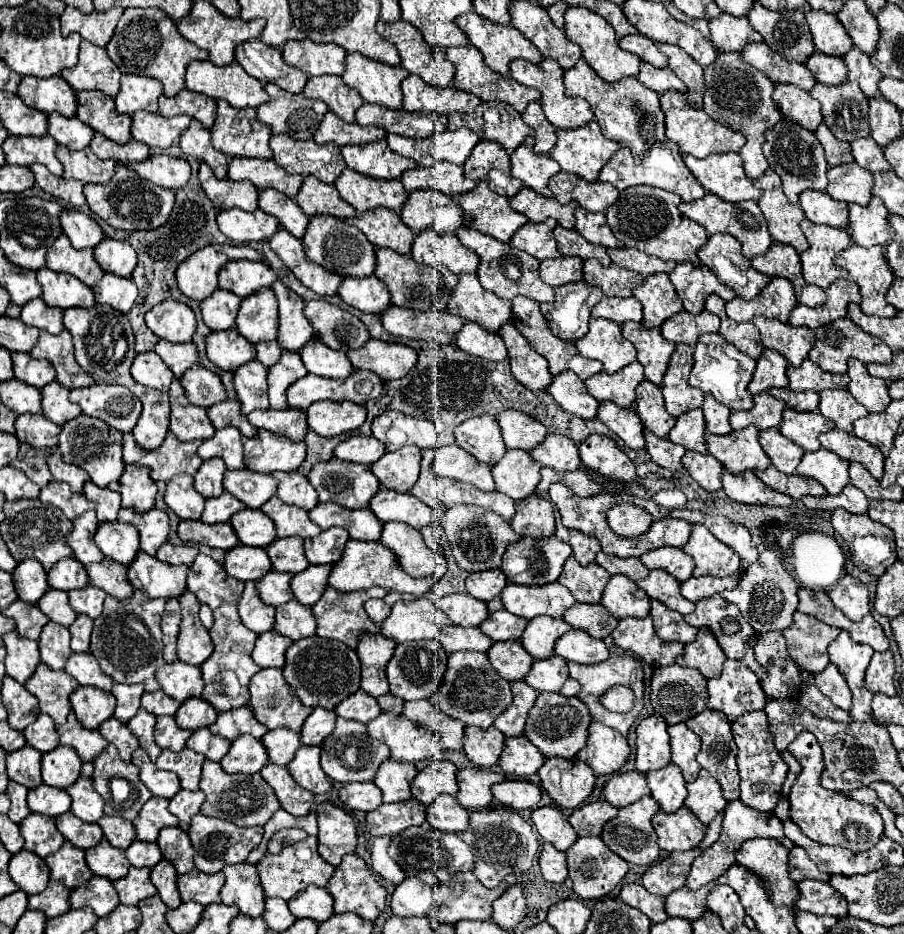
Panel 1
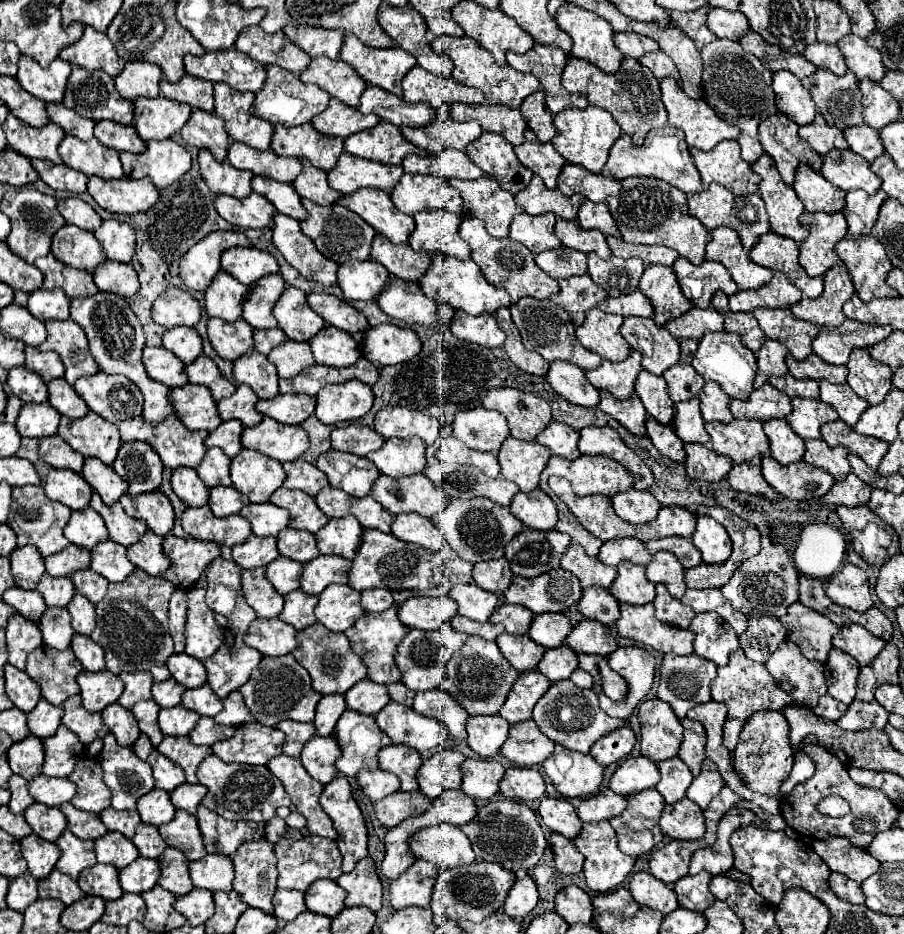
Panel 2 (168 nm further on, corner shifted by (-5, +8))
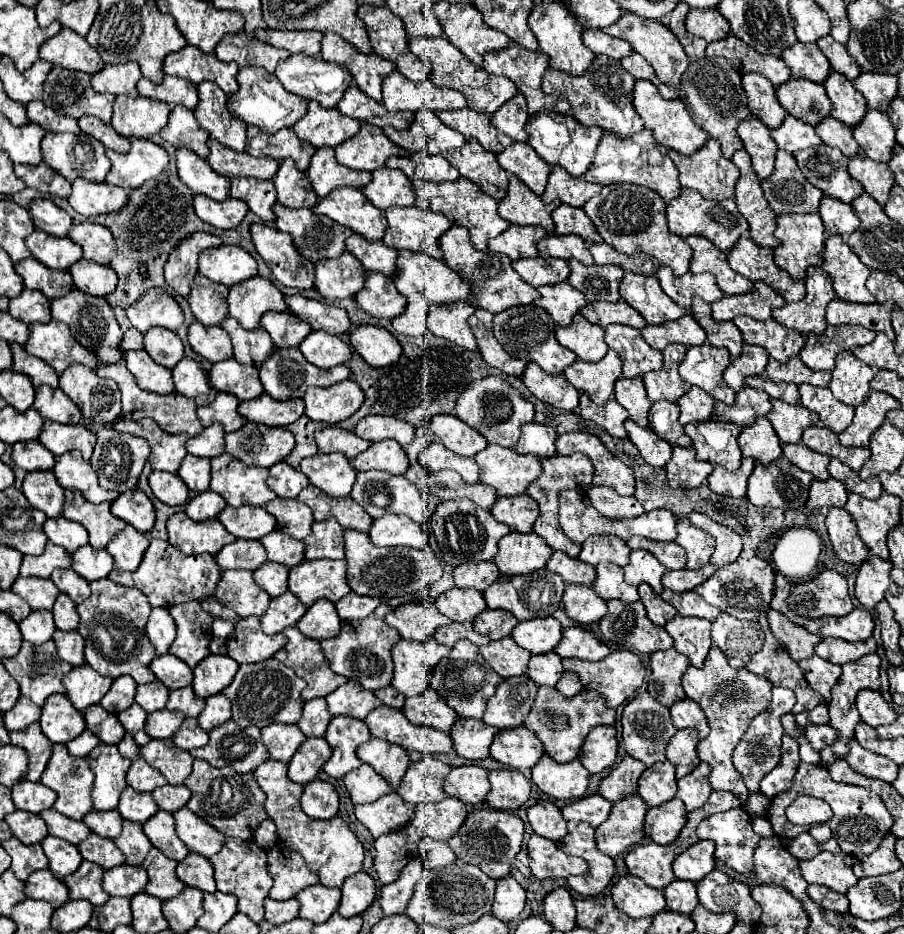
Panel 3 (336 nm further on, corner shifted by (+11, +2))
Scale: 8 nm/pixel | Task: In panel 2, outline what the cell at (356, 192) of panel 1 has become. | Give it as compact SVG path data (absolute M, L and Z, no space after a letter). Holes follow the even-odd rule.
M344 152L338 158L334 170L328 172L328 182L334 190L348 196L360 188L378 188L392 192L400 182L404 170L400 166L388 166L382 162L368 162L366 158L356 158Z

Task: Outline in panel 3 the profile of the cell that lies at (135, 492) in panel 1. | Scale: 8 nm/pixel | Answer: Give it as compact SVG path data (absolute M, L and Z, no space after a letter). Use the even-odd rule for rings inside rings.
M100 428L96 432L96 446L94 446L94 454L90 458L90 464L94 468L94 472L98 474L98 482L102 488L112 488L118 492L126 492L126 490L134 490L138 484L138 478L142 474L142 468L150 456L150 446L144 438L132 436L132 434L124 434L124 432L116 432L114 428Z

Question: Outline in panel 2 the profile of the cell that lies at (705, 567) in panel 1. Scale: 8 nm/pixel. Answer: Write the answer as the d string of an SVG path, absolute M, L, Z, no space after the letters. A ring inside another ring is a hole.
M698 516L692 544L702 552L704 564L722 564L732 554L728 532L710 516Z

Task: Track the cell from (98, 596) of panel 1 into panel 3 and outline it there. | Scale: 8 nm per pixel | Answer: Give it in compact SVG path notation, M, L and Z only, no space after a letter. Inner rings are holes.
M72 568L66 570L54 570L52 572L52 582L58 586L60 592L68 594L76 604L80 604L84 598L90 594L90 584L82 576L78 576Z

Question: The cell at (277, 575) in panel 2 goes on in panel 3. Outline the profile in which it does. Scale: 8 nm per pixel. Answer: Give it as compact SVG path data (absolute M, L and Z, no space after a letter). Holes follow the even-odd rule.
M266 560L256 572L254 572L254 580L258 586L262 586L272 598L284 594L288 590L288 568L278 564L278 562L270 562Z

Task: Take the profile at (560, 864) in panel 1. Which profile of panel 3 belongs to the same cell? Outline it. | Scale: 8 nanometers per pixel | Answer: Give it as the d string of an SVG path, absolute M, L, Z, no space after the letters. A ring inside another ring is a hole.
M532 834L528 840L528 866L538 880L568 878L572 874L586 874L588 862L566 854L556 842Z

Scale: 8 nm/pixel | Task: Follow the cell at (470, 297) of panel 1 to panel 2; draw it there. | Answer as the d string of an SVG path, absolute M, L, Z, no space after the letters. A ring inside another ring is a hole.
M436 256L428 274L422 278L420 286L428 296L452 306L454 310L464 310L466 314L472 314L472 316L494 314L498 308L510 306L508 292L504 288L496 288L488 284L474 260L456 260L450 256Z

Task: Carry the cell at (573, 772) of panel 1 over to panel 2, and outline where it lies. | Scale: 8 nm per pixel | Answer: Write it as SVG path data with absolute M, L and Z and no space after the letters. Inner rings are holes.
M556 744L552 756L542 764L542 768L566 800L592 796L604 778L604 768L592 760L590 754L572 752L560 744Z

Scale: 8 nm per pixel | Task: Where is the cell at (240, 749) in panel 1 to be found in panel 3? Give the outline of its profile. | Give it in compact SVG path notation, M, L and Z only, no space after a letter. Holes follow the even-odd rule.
M234 720L208 732L210 742L202 748L194 748L190 754L202 758L216 768L230 766L238 772L250 774L268 760L268 750L260 740L260 730L256 726L240 728Z

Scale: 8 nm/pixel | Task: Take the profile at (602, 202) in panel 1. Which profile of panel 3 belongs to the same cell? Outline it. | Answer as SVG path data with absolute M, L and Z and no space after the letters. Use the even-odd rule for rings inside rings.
M554 166L546 184L546 190L542 194L542 200L548 204L552 200L560 200L568 206L582 208L594 194L600 194L602 186L586 182L582 176L572 176L564 168Z

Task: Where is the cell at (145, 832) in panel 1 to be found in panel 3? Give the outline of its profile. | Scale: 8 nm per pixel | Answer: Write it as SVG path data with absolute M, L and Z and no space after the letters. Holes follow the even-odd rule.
M126 786L124 792L120 794L118 812L122 814L124 820L144 824L158 812L158 806L156 802L152 802L152 796L148 792L136 792L134 788Z

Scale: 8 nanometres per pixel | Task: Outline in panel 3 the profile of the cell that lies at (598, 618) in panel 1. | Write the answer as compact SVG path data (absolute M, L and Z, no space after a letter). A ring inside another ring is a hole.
M568 584L562 602L566 616L582 626L590 626L598 622L608 610L606 602L600 596L596 596L594 588L582 584Z

